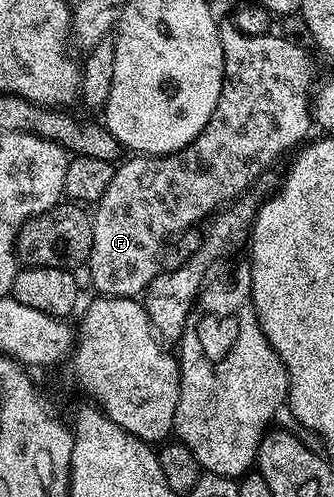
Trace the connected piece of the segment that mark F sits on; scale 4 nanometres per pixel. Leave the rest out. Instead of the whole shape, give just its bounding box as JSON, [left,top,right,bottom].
[88,20,312,298]

